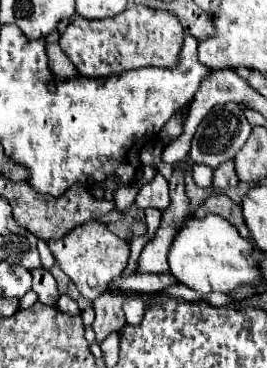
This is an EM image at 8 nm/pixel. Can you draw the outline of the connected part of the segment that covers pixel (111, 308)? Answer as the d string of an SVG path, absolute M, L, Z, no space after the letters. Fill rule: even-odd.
M104 293L98 297L98 301L92 303L96 311L96 319L92 323L92 329L96 333L96 343L102 343L110 333L118 333L124 325L124 313L122 313L122 297L120 295L110 295Z

